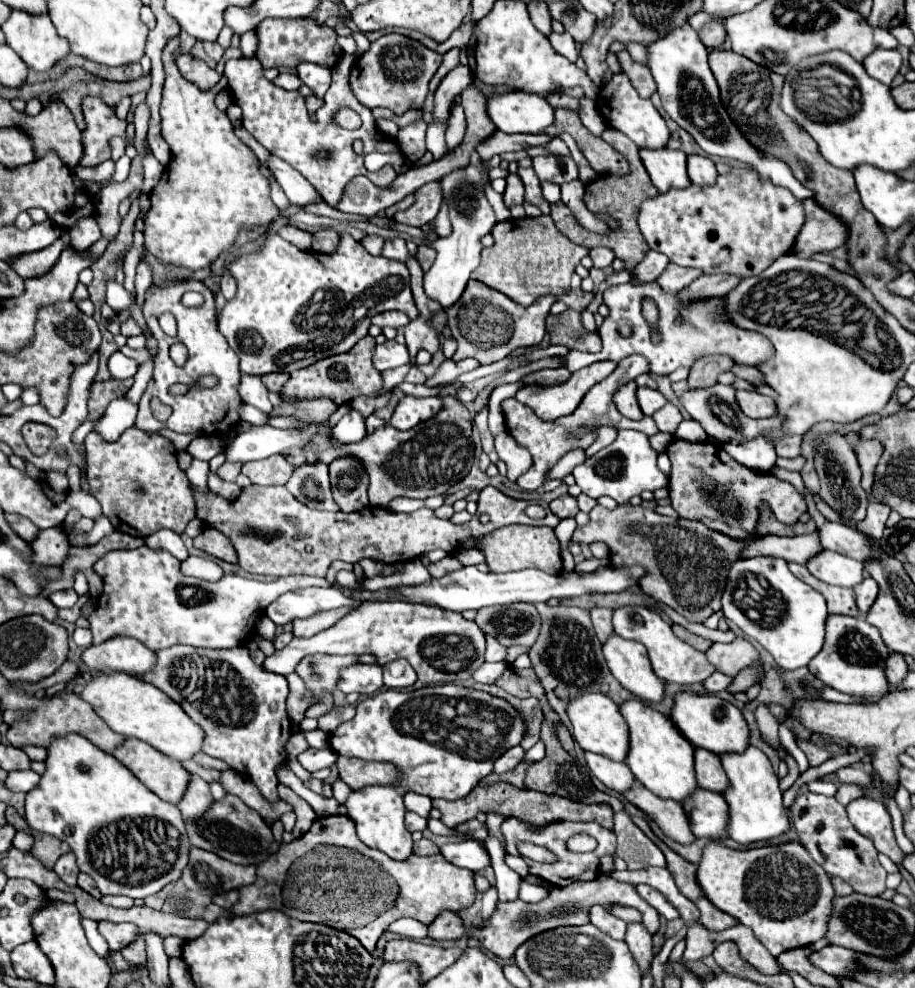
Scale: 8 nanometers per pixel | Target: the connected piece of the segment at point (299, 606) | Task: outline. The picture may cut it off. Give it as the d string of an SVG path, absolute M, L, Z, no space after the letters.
M307 587L307 589L297 589L283 593L279 599L275 599L267 609L265 615L275 623L275 625L287 625L293 619L307 619L315 613L329 611L341 605L353 605L355 601L347 599L339 591L327 587Z

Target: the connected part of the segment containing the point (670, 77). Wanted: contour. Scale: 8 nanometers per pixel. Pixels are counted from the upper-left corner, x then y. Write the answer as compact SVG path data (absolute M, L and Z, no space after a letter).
M685 25L683 29L673 29L667 37L655 41L655 45L649 45L647 51L649 51L649 69L657 83L657 93L661 95L663 109L679 127L691 133L691 137L707 155L737 159L749 169L757 171L761 181L773 181L775 185L787 187L797 199L813 197L813 193L795 179L785 161L773 155L765 155L753 143L749 143L745 135L739 131L739 127L733 123L733 119L727 115L719 97L717 81L707 65L709 51L697 39L697 33L693 31L691 25Z

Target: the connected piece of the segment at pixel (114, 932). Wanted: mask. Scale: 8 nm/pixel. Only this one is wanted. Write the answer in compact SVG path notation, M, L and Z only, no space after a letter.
M99 921L99 933L107 939L109 949L117 951L117 949L123 949L123 945L127 945L127 941L133 941L133 937L135 937L135 933L139 933L139 929L131 923Z

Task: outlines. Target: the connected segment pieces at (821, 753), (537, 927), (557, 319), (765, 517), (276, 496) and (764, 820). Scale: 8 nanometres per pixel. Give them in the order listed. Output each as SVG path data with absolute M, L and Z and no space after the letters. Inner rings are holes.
M797 741L797 743L799 743L799 747L805 751L805 755L807 755L807 759L809 759L809 763L811 763L811 767L821 765L823 761L831 759L831 753L829 753L829 751L825 751L825 749L821 749L821 747L813 745L811 741Z
M599 875L593 881L573 881L567 887L559 887L559 889L555 887L551 891L551 895L541 903L525 903L521 899L511 901L511 903L501 903L499 901L493 917L489 917L489 921L483 923L481 929L475 929L475 931L465 931L463 925L461 925L459 915L451 913L451 911L445 911L431 923L431 935L429 937L441 939L441 941L457 939L461 935L477 937L487 951L491 951L493 955L497 955L501 959L509 959L515 953L515 949L519 947L519 943L531 939L535 933L541 933L545 929L555 929L555 927L561 927L561 925L583 925L583 923L587 923L587 909L595 903L599 903L603 907L609 907L613 903L635 907L642 914L642 923L651 934L659 930L659 913L643 898L639 897L639 893L635 893L633 885L619 883L619 881L615 881L607 875Z
M565 311L561 315L547 317L547 331L553 345L565 345L569 349L595 353L601 350L602 342L597 331L587 332L577 311Z
M765 503L759 505L759 523L757 523L759 535L803 535L803 533L813 533L813 531L817 531L817 525L813 519L809 519L807 523L797 521L795 525L785 525L775 519L773 511Z
M251 485L241 489L239 497L229 503L213 493L201 497L195 489L195 503L197 503L197 517L207 523L213 529L221 529L221 533L225 533L227 537L231 537L237 553L239 553L239 565L249 571L249 573L257 573L257 575L269 575L269 577L285 577L285 575L315 575L315 577L325 577L327 569L331 565L331 561L347 561L347 563L355 563L363 557L371 557L371 559L379 559L387 565L391 563L405 563L411 559L417 559L423 551L433 551L433 549L443 549L451 555L455 555L467 541L471 539L479 539L489 535L491 531L511 525L511 523L527 523L532 526L549 526L555 528L560 519L555 517L545 501L533 501L539 503L547 513L543 519L531 519L525 509L531 505L531 501L523 501L523 499L513 499L505 493L501 493L495 487L485 487L479 493L479 509L473 515L473 519L469 523L463 525L455 525L451 521L443 521L439 517L433 515L431 509L419 509L413 513L395 513L391 509L385 507L375 507L369 505L361 511L355 513L331 513L331 511L319 511L319 509L309 509L307 505L303 505L301 501L297 501L285 487L277 485L277 487L261 487L261 485ZM481 515L489 515L489 523L481 523L479 517Z
M749 745L749 749L743 753L721 755L721 763L731 781L731 787L723 795L729 805L729 837L741 845L749 845L785 835L791 829L789 809L783 805L779 777L775 775L769 757L757 747Z

